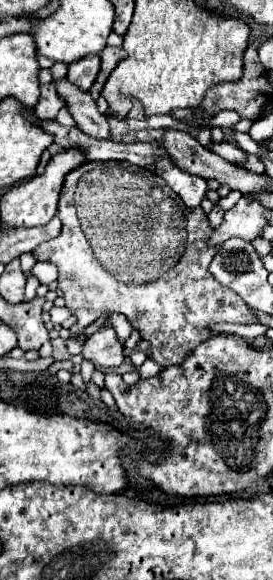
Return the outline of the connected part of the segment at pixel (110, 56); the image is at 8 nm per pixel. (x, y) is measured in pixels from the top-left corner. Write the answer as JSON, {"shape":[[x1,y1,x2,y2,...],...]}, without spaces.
{"shape":[[107,46,107,48,101,52,101,70,99,70,99,76,97,76,95,84,93,84,91,90,89,90,89,94,91,94,93,100,97,100,97,98,101,96,101,90,103,90,109,74,113,72,113,68,117,66,117,62,119,62,121,58,125,58,123,48,111,48,111,46]]}

